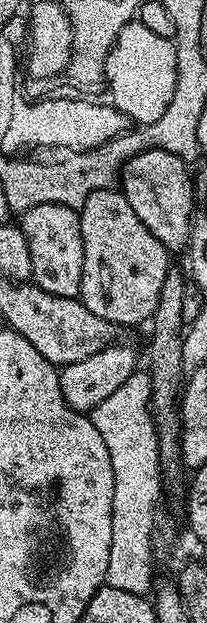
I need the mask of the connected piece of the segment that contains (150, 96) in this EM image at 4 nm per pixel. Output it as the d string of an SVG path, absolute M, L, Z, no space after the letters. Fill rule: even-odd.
M133 20L122 28L107 56L104 67L105 83L110 88L113 107L121 114L132 118L137 125L156 122L166 112L166 107L173 101L177 84L177 54L175 43L160 34L157 29L139 20Z

